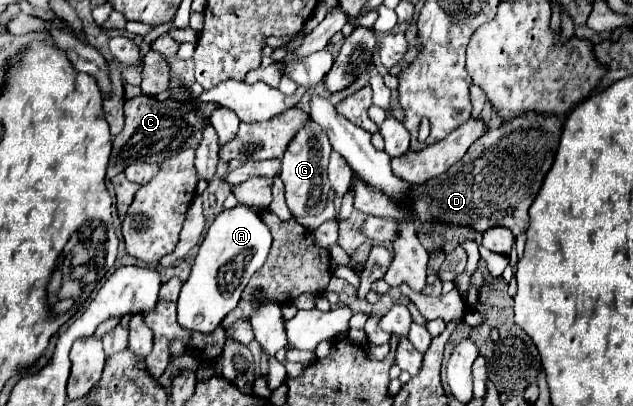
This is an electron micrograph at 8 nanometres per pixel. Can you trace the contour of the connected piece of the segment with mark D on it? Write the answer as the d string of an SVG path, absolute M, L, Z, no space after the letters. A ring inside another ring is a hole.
M528 110L496 128L490 128L448 172L420 186L414 184L408 192L406 204L392 200L384 190L372 188L354 176L350 184L354 208L370 216L392 218L398 222L412 218L412 222L422 226L422 232L428 232L428 222L440 222L450 226L470 226L480 234L484 234L488 228L504 226L518 236L520 232L528 230L528 208L538 196L540 186L554 164L566 116L568 112L556 116Z

